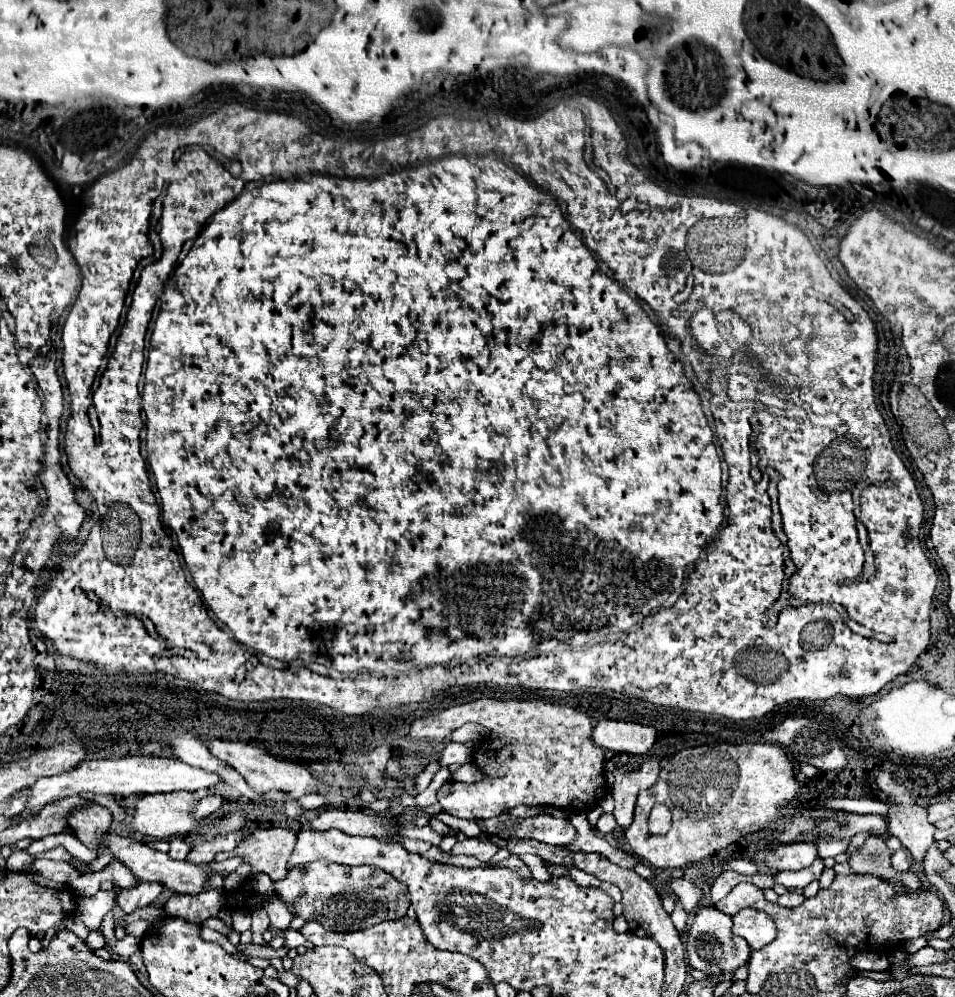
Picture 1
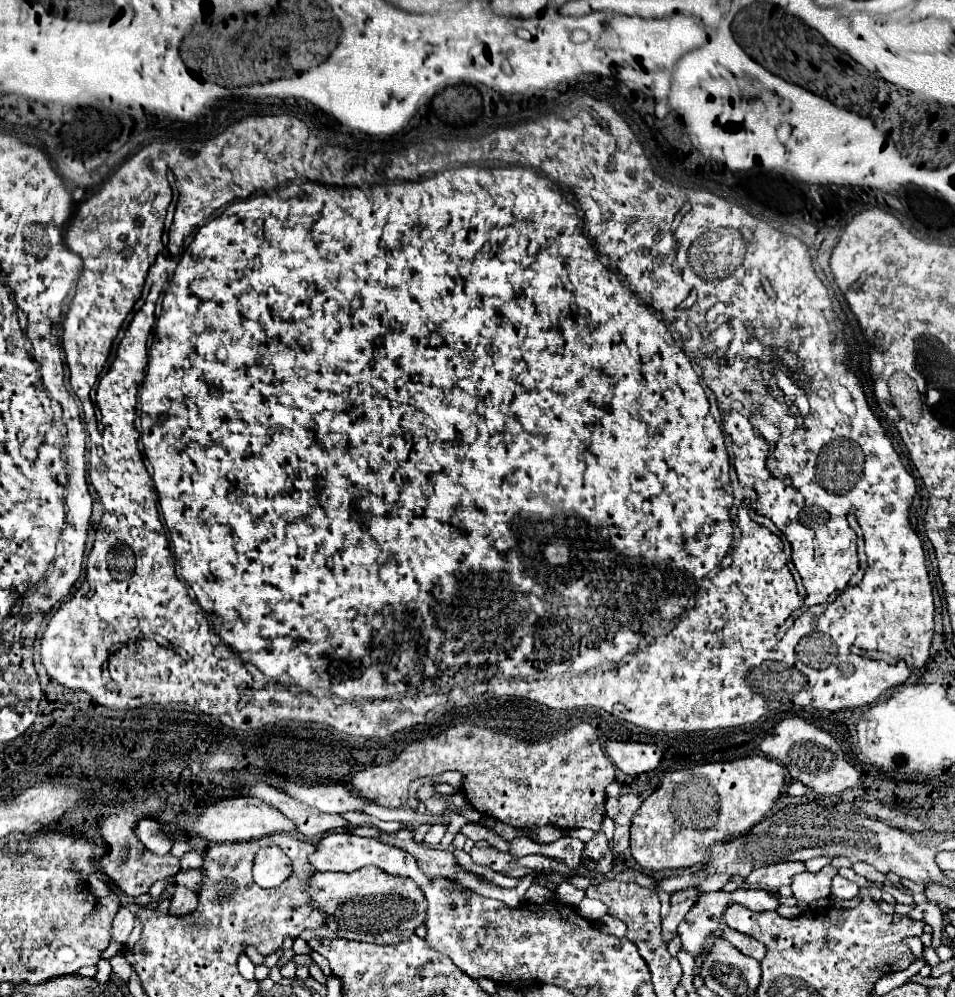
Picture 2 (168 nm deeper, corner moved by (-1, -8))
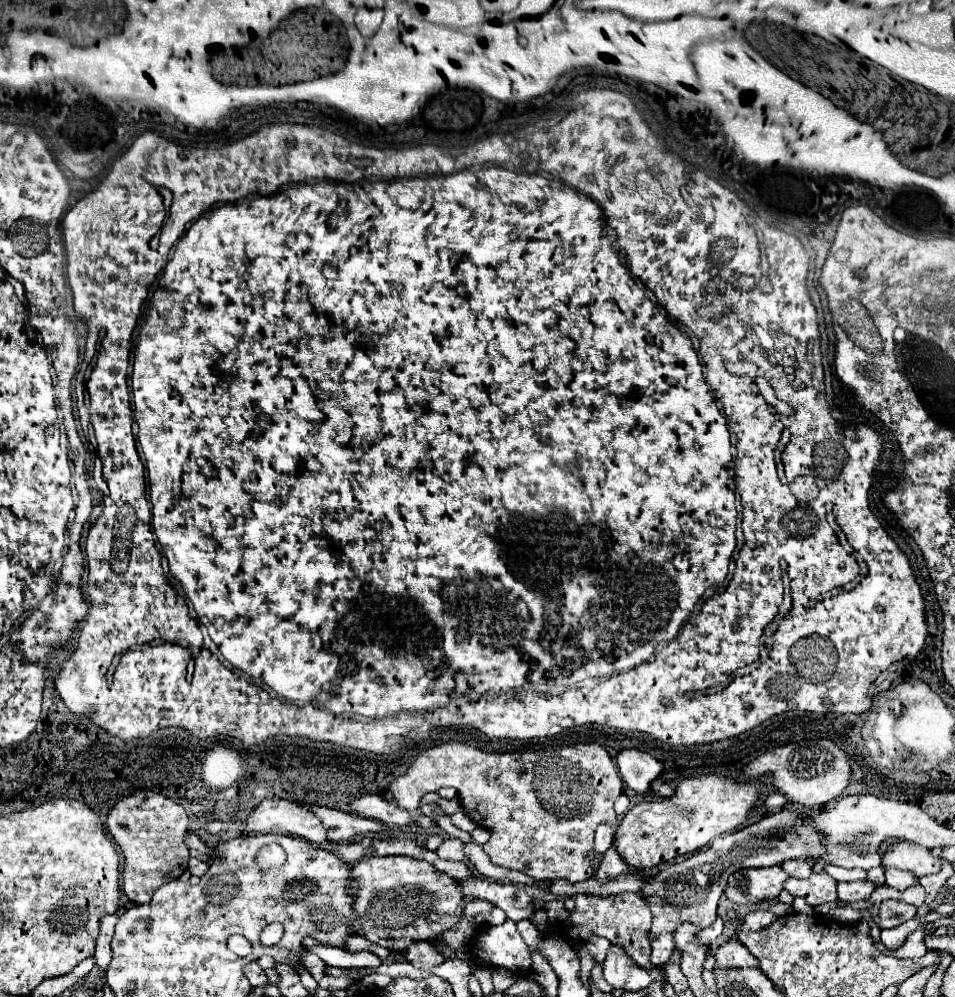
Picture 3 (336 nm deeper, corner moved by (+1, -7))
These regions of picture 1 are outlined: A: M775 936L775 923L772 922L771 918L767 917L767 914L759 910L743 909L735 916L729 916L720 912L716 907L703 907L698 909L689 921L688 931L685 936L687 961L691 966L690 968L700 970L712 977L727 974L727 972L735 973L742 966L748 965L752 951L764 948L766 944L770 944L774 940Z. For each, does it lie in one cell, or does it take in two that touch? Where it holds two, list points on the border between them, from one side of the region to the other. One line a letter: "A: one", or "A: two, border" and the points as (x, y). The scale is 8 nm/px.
A: two, border (732, 916), (731, 930), (742, 937), (752, 950)

